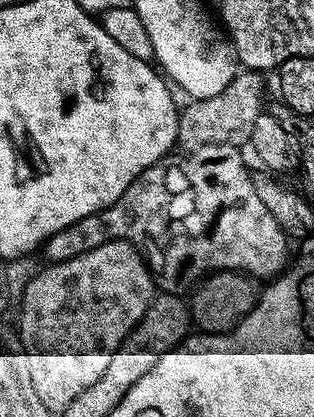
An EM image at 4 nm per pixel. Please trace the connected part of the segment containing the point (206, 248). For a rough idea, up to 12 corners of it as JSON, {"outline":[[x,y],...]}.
{"outline":[[241,153],[164,156],[50,236],[47,264],[126,240],[156,285],[278,276],[289,237]]}

